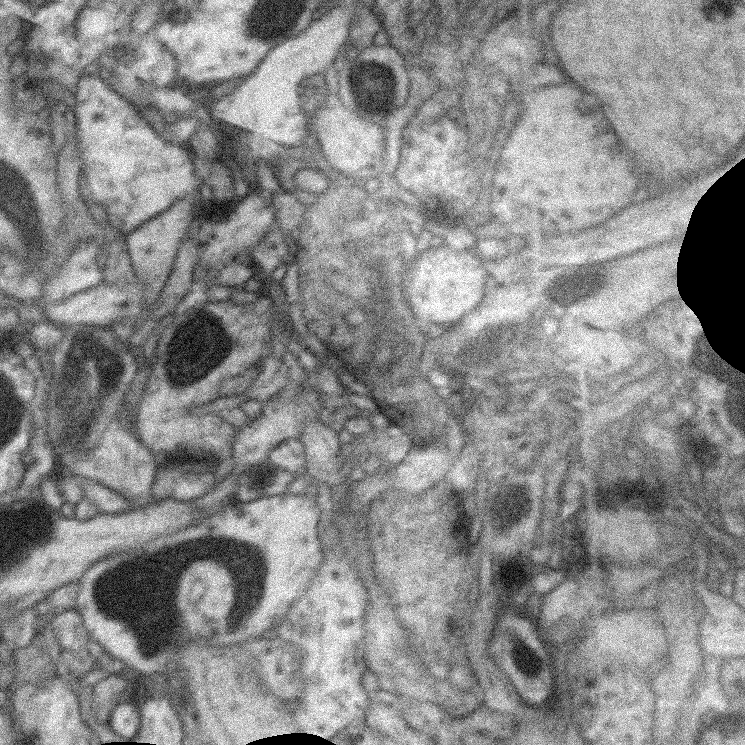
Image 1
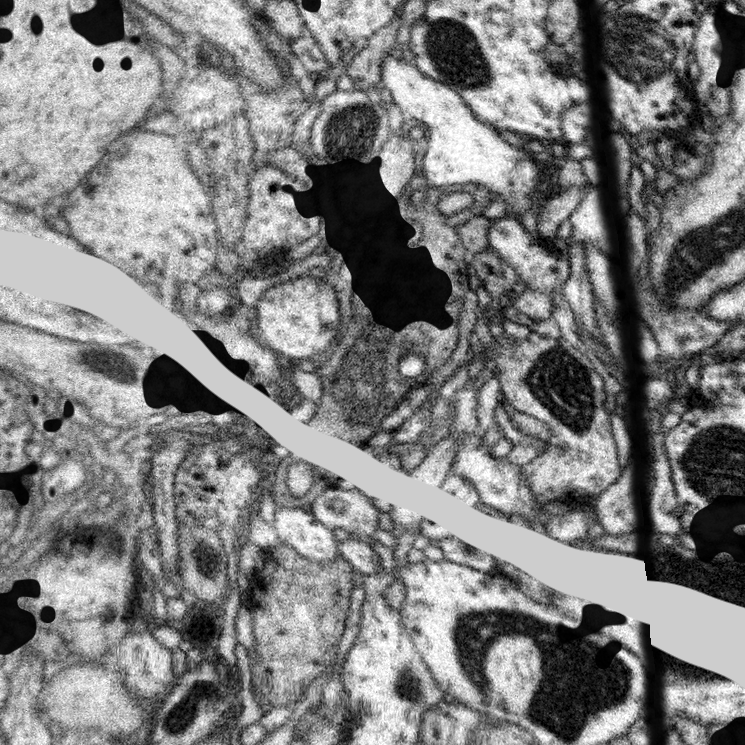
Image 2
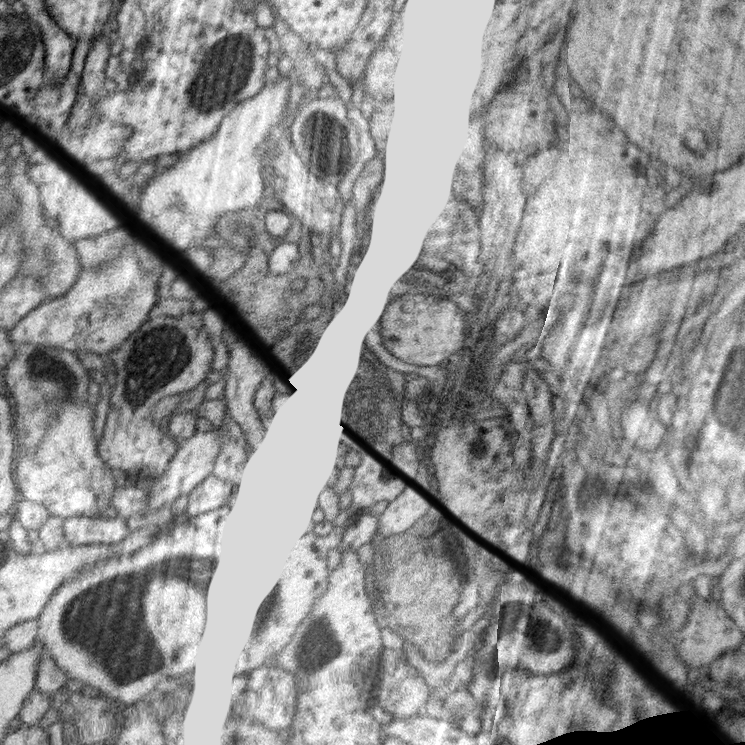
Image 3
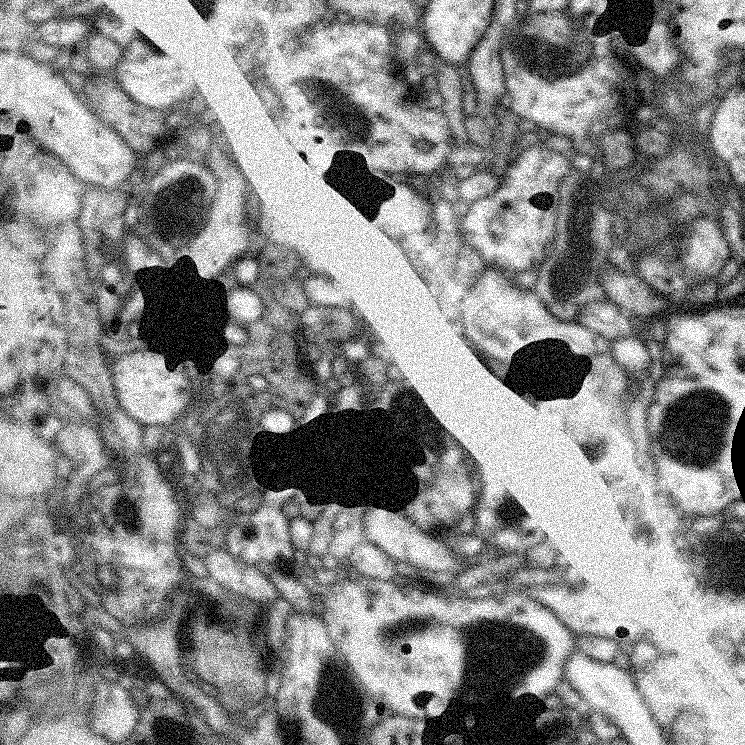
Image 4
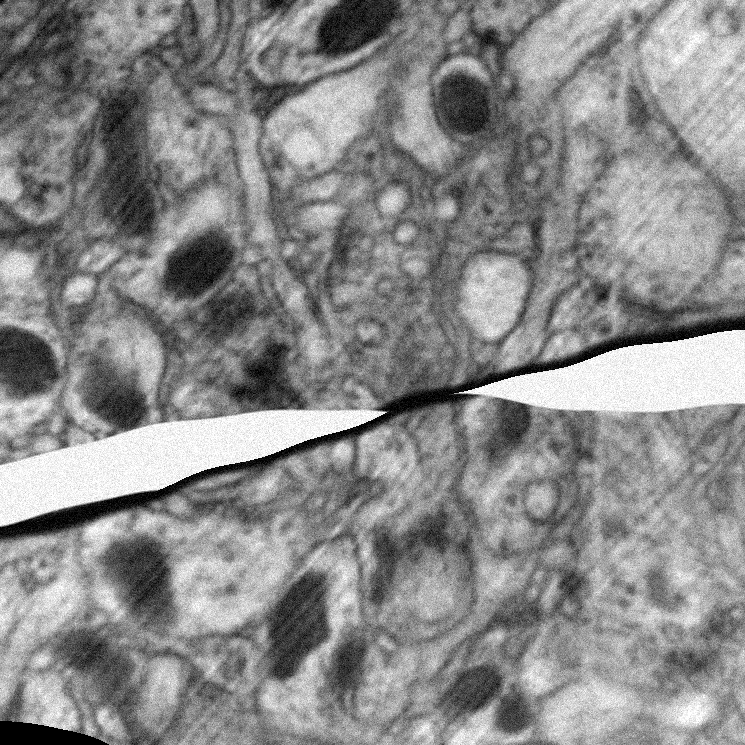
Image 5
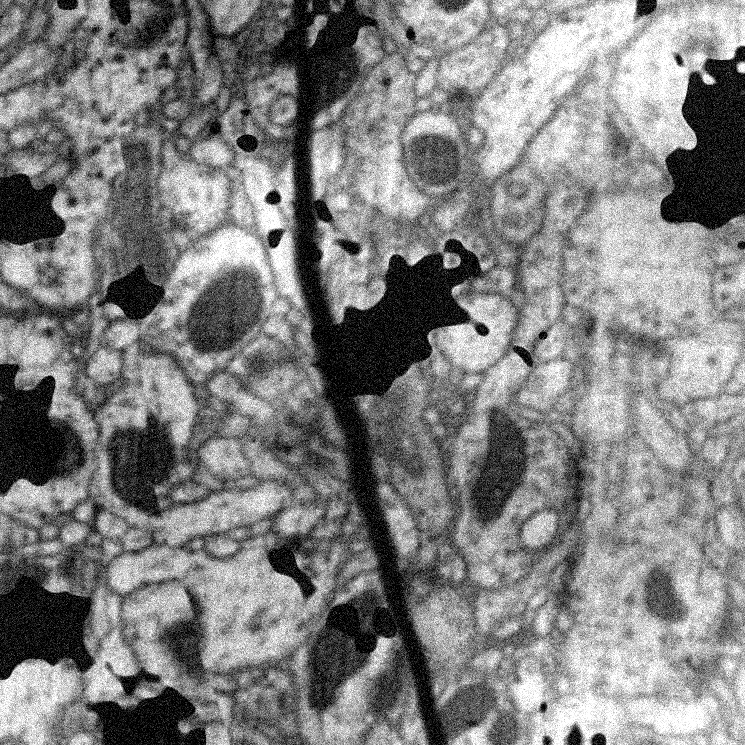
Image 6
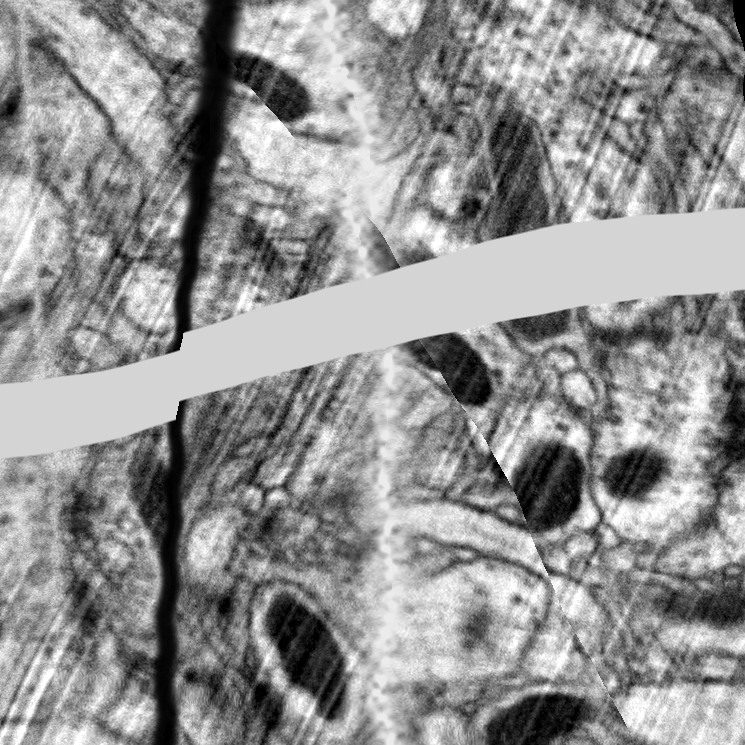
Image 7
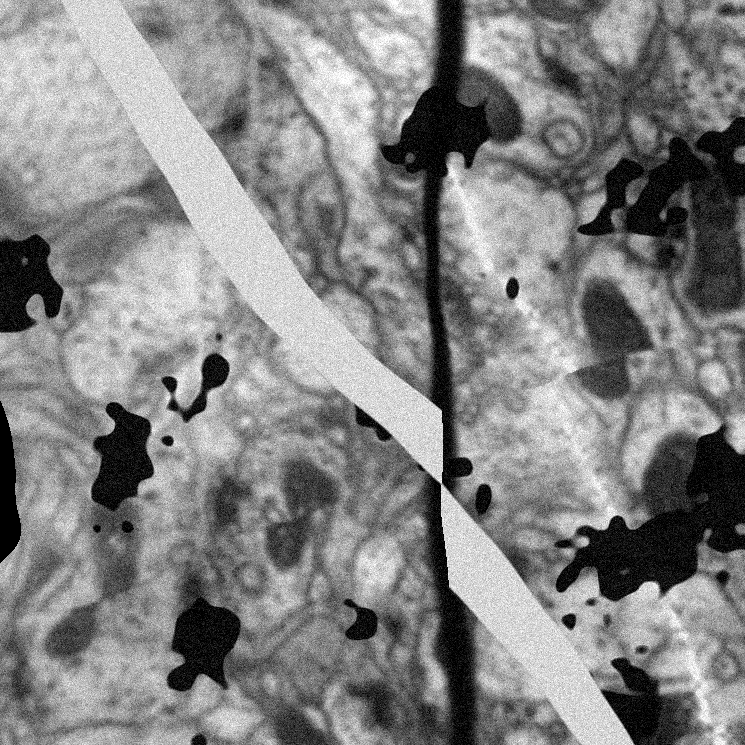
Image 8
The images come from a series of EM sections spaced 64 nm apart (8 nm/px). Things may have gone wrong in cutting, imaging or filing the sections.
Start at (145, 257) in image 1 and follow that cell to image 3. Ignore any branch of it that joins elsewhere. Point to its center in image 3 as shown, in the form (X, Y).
(94, 250)

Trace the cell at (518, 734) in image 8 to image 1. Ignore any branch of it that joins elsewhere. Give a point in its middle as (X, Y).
(161, 735)

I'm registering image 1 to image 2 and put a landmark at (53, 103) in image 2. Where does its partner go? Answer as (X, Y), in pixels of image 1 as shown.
(652, 59)

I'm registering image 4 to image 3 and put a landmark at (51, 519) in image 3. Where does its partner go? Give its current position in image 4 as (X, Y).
(541, 550)

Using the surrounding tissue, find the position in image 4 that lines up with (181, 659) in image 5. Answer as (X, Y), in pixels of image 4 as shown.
(455, 740)

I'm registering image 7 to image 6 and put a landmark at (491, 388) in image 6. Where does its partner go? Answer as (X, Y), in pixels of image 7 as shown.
(144, 348)

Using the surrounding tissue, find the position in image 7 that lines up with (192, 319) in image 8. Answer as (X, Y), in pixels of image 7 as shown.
(29, 277)

